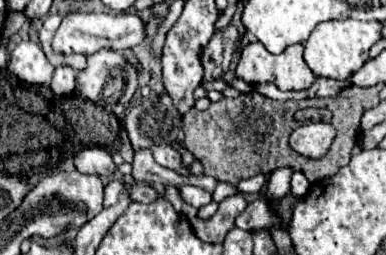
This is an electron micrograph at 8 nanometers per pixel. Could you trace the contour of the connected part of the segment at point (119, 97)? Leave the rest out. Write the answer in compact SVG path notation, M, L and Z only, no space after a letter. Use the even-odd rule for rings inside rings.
M99 49L97 53L89 55L87 57L87 67L77 71L77 91L85 99L105 107L107 111L111 111L113 105L117 105L117 103L127 105L133 99L137 87L139 87L137 69L121 53L117 53L113 49ZM127 91L129 91L129 95L127 95Z

